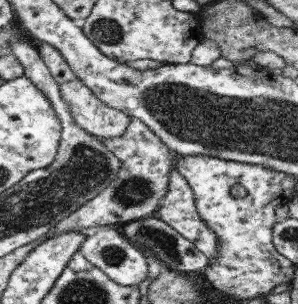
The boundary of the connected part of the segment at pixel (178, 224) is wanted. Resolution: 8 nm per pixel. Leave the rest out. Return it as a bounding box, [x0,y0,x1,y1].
[155,169,219,259]

